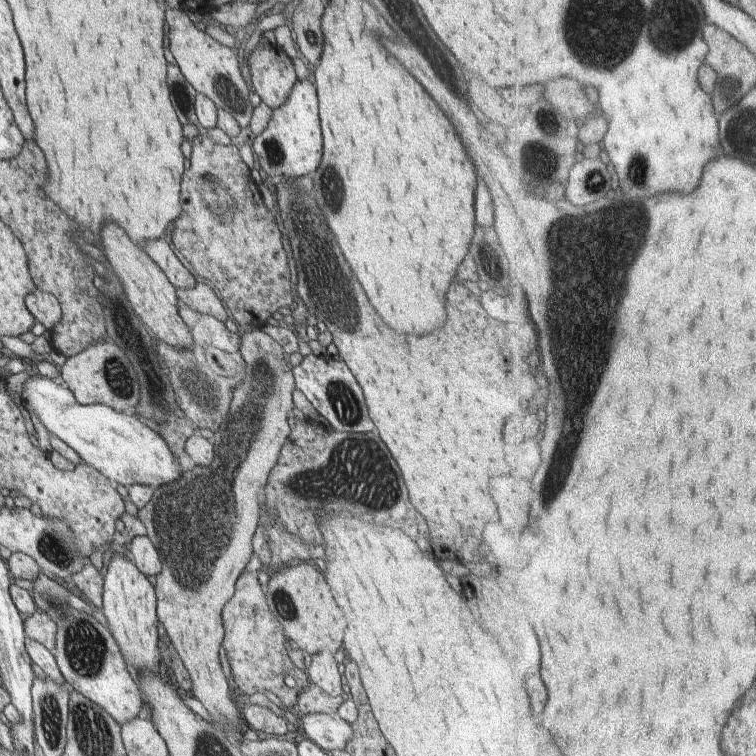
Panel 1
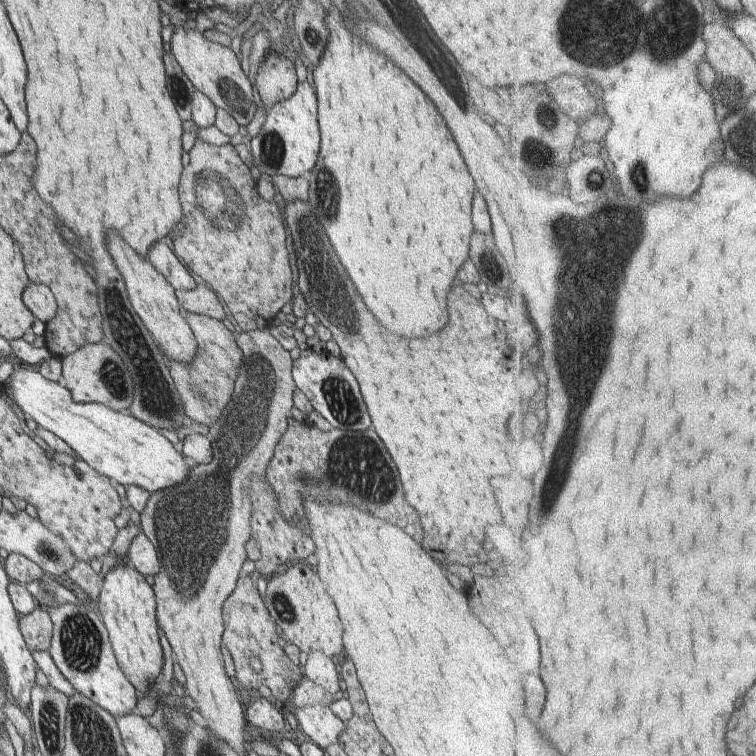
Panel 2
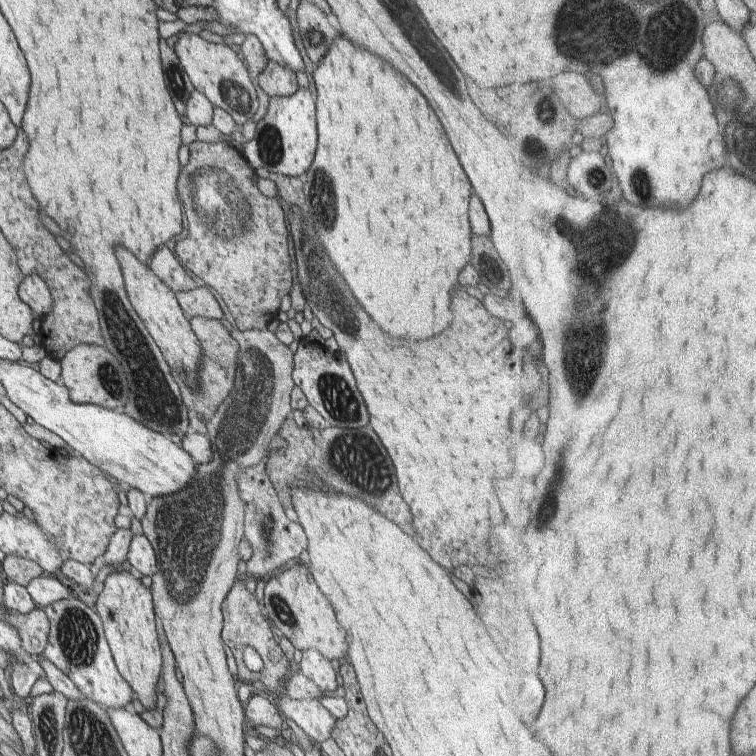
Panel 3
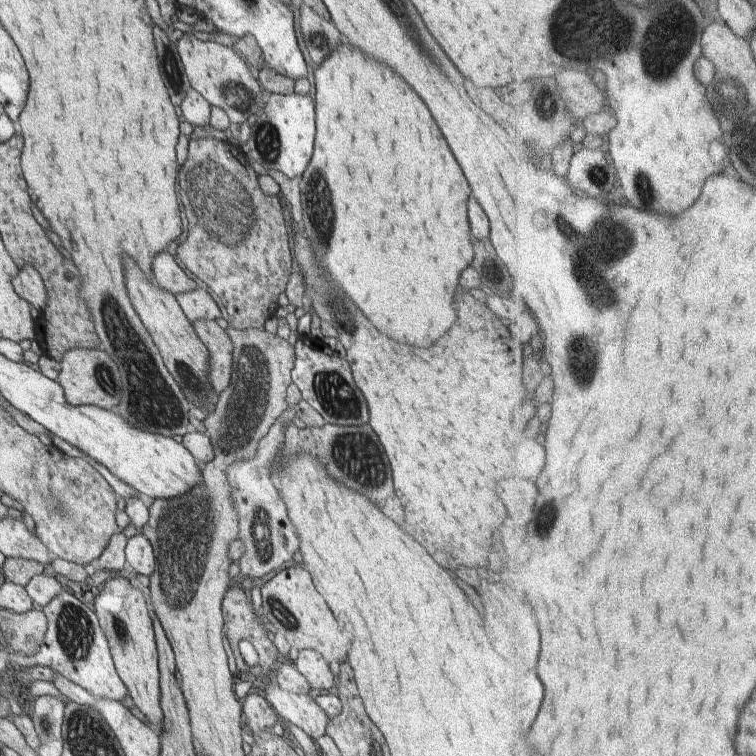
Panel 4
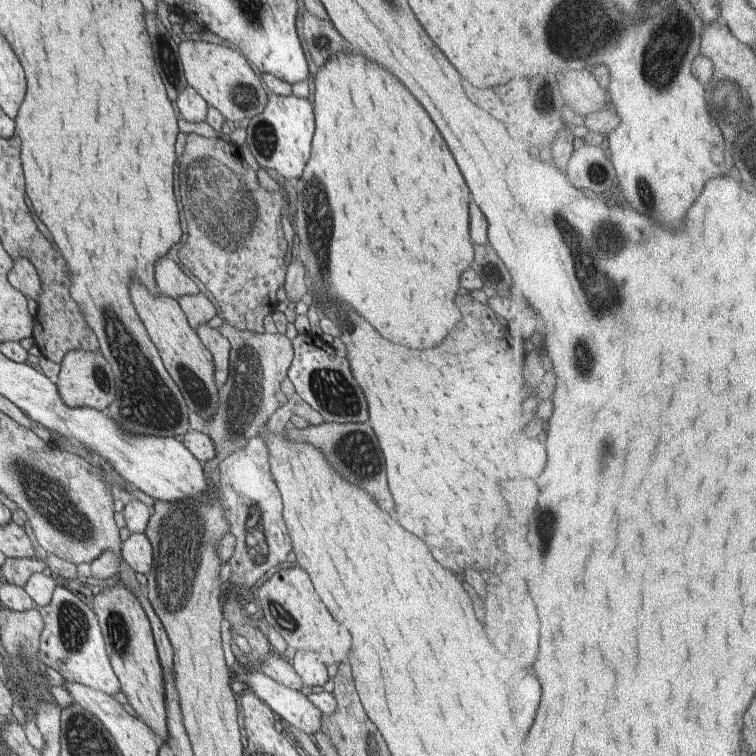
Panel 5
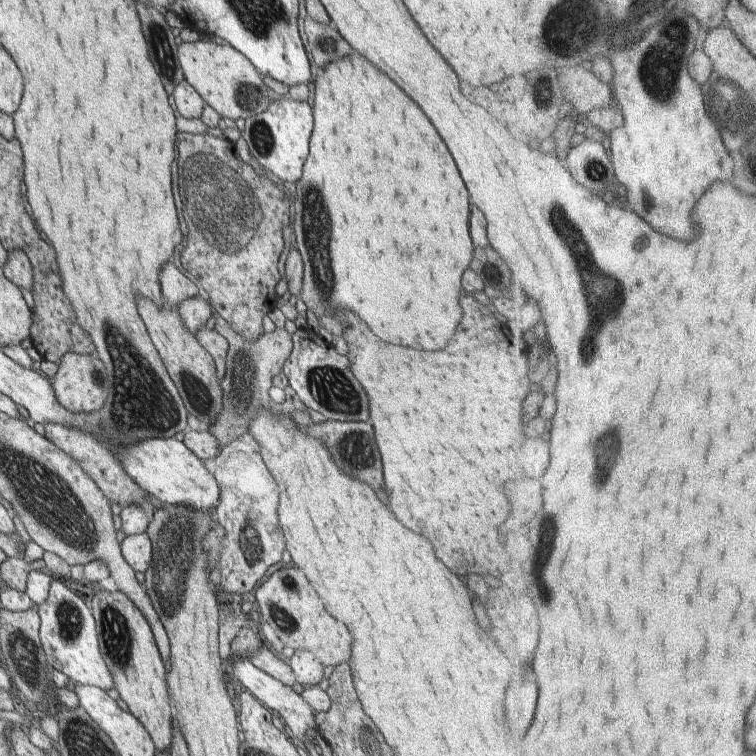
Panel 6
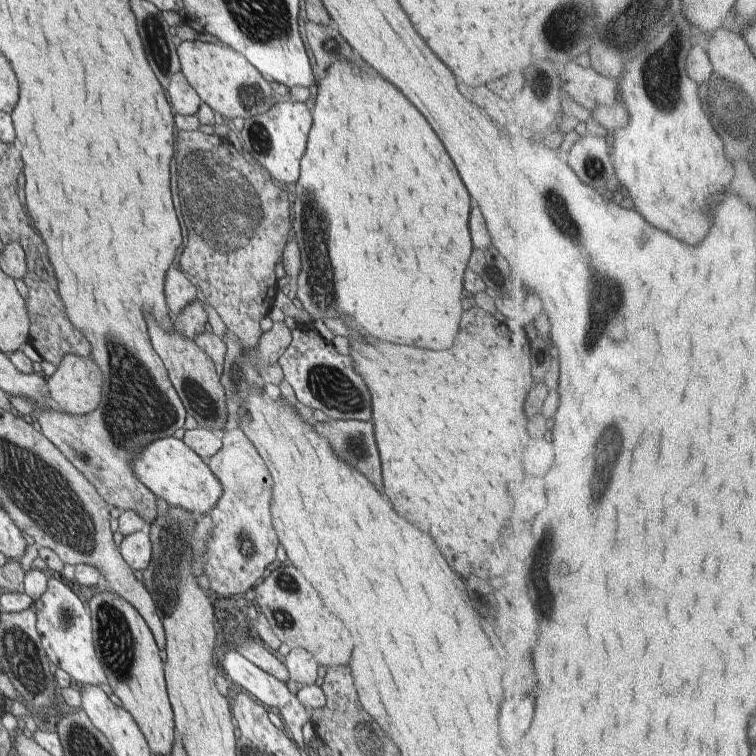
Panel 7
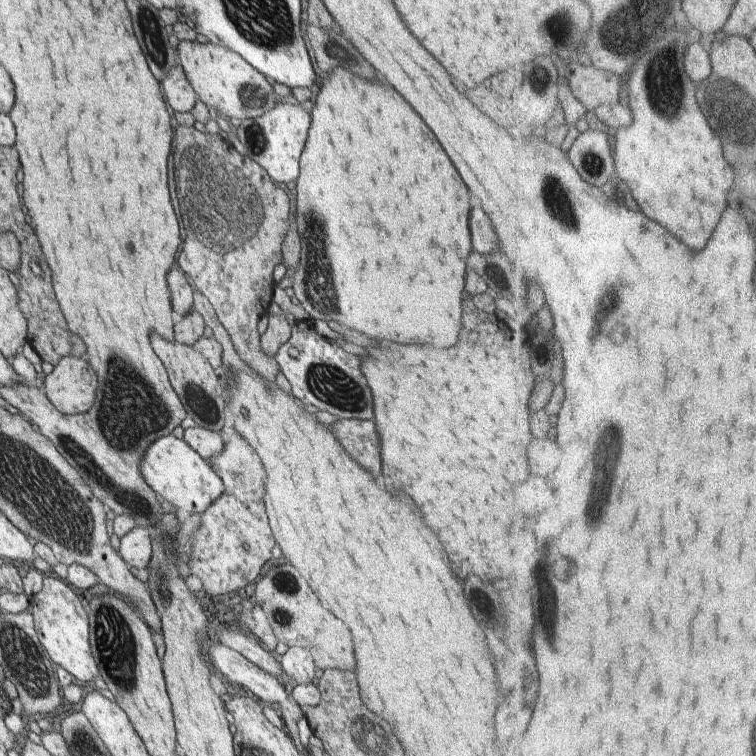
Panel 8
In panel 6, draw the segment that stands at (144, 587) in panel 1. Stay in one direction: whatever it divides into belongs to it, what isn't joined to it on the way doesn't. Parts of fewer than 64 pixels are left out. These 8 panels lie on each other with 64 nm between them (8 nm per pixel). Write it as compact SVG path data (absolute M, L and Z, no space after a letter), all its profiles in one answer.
M118 589L114 592L101 590L92 599L95 622L98 624L99 646L106 664L114 679L114 688L120 693L120 698L126 702L130 712L143 724L146 732L152 737L158 751L170 748L173 737L172 729L175 715L170 704L170 692L167 686L167 671L163 658L160 656L152 629L142 611Z

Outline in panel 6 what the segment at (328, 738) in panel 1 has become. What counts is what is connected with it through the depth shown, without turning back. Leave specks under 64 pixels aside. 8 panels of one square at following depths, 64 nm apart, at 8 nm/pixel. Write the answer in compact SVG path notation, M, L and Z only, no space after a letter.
M233 657L227 663L228 673L237 678L243 686L247 688L265 707L268 707L272 713L286 720L288 734L298 739L304 739L305 732L317 729L314 719L314 710L303 698L301 694L296 693L292 687L282 684L273 676L267 675L259 668L256 668L248 659L238 659Z

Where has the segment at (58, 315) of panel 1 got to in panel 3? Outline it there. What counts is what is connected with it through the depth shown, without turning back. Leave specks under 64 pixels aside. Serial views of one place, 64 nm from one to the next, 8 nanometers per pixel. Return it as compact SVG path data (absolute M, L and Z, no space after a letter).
M38 275L24 277L18 292L25 302L40 318L45 317L53 307L53 296L49 286Z

